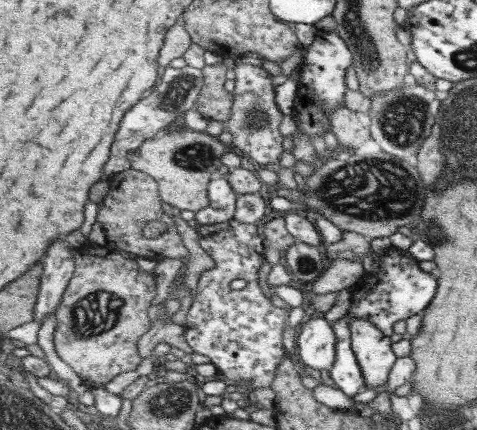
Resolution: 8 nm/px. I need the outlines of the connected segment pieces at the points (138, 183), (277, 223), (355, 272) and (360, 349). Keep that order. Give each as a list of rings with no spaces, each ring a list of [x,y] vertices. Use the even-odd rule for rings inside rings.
[[[131,168],[110,176],[108,194],[101,202],[96,218],[109,244],[148,259],[159,260],[165,257],[186,259],[189,256],[189,250],[185,248],[175,222],[171,216],[165,214],[162,199],[158,182],[146,172]],[[151,220],[161,220],[169,224],[169,230],[155,239],[145,238],[143,228]]]
[[[285,217],[267,221],[263,229],[264,238],[267,241],[267,262],[271,267],[274,267],[277,263],[283,262],[279,258],[279,252],[287,252],[287,249],[298,242],[298,238],[288,231]]]
[[[330,258],[327,270],[323,271],[323,276],[316,278],[308,287],[315,294],[337,292],[353,288],[354,283],[364,274],[361,260]]]
[[[355,317],[350,320],[350,346],[362,369],[363,388],[375,388],[387,380],[396,359],[389,337],[379,331],[371,321]]]

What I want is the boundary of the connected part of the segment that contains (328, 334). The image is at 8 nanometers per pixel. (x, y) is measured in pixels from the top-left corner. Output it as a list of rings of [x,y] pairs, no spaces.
[[[311,318],[300,327],[296,355],[304,366],[321,371],[334,362],[337,336],[330,322],[324,318]]]

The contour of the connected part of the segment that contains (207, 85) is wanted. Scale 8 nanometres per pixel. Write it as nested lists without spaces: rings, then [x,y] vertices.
[[[223,63],[207,65],[203,72],[204,87],[194,109],[202,112],[209,120],[218,120],[224,124],[231,117],[234,101],[234,93],[224,90],[223,87],[227,80],[227,66]]]

